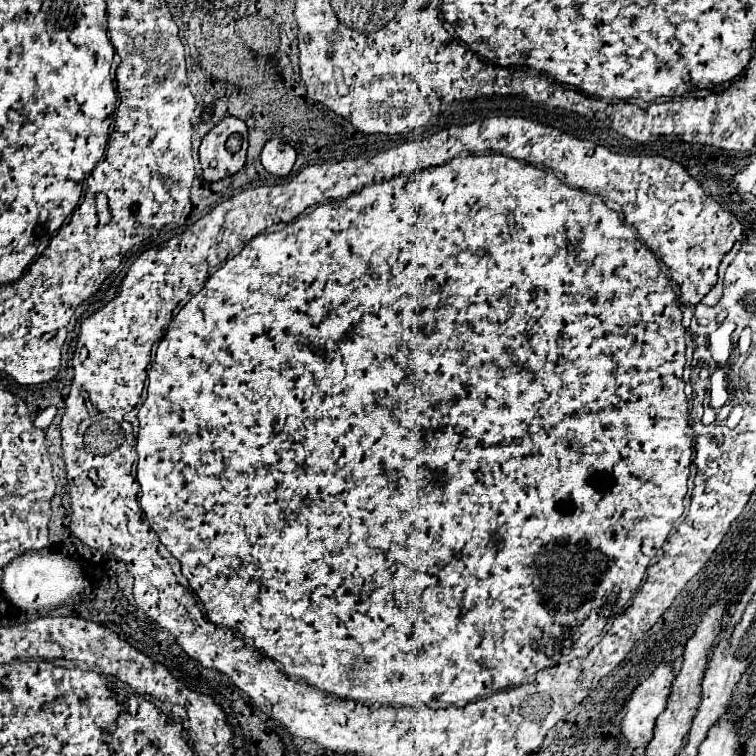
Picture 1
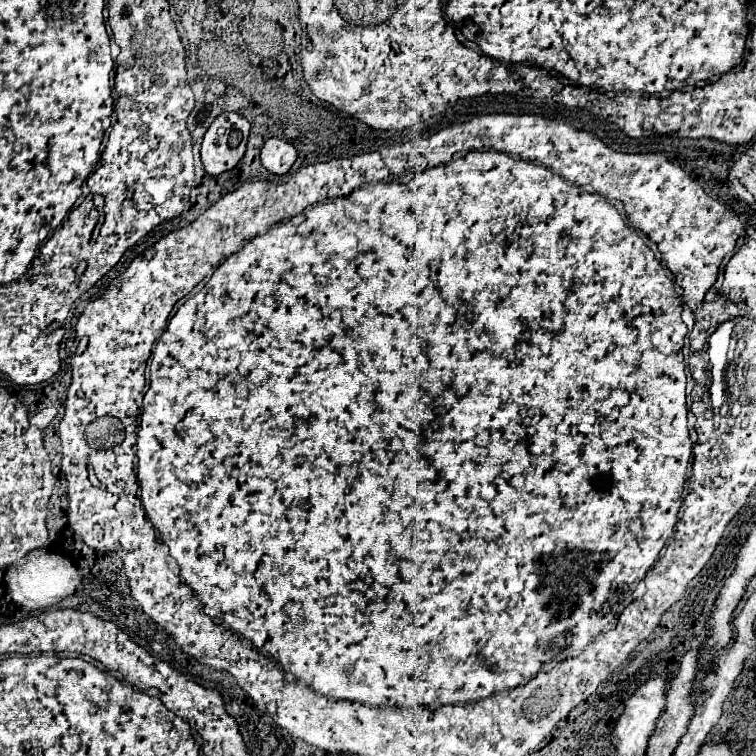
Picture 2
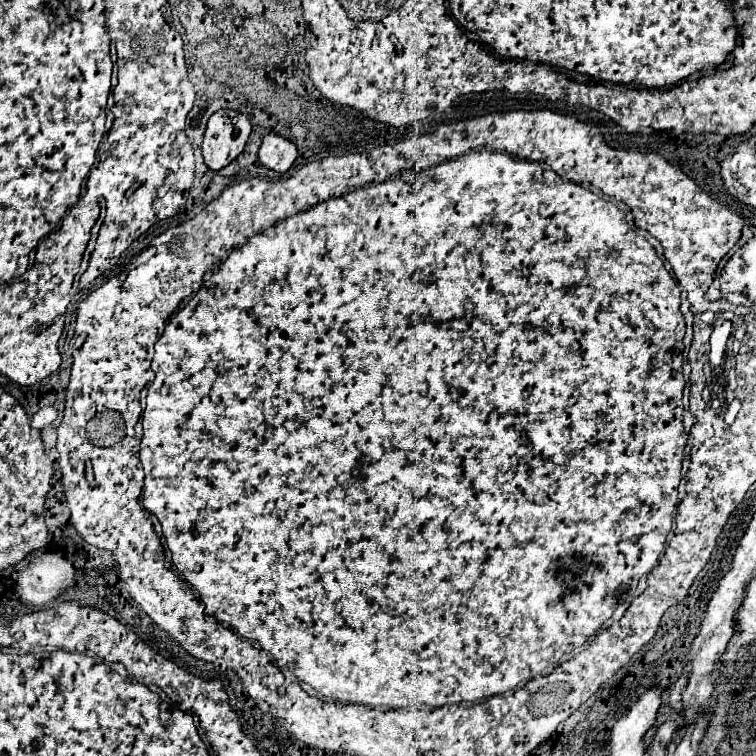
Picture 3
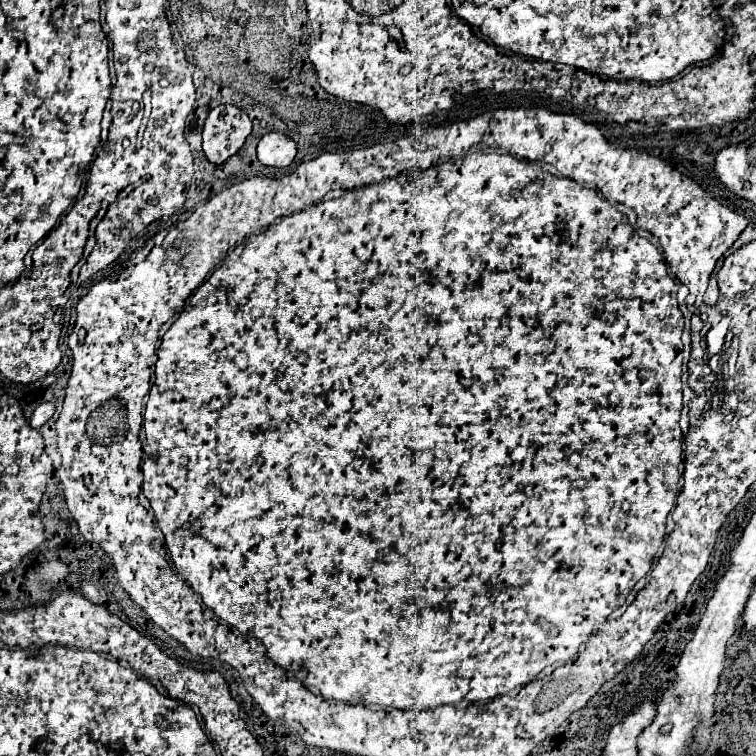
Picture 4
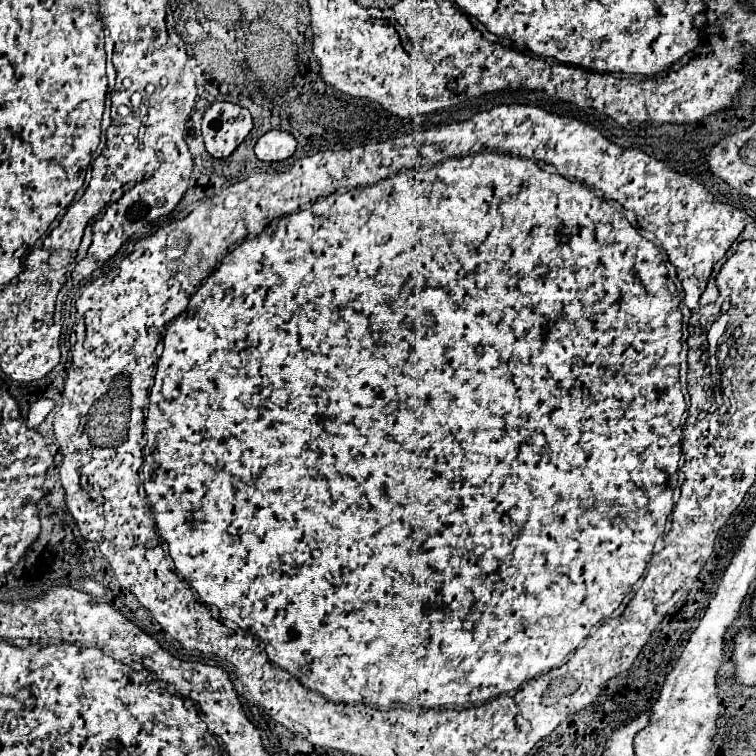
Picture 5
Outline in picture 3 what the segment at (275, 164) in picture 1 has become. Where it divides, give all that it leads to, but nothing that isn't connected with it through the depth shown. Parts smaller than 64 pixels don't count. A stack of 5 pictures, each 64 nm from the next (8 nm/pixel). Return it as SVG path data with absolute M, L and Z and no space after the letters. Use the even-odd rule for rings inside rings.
M268 134L260 146L258 156L266 168L274 172L286 172L296 160L296 146L282 136Z

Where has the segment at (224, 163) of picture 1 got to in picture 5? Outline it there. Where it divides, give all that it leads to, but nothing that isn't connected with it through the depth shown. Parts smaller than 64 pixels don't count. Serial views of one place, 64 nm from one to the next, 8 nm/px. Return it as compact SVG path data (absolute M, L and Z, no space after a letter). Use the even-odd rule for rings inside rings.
M232 102L212 104L202 120L202 138L210 156L228 158L252 130L252 116Z

